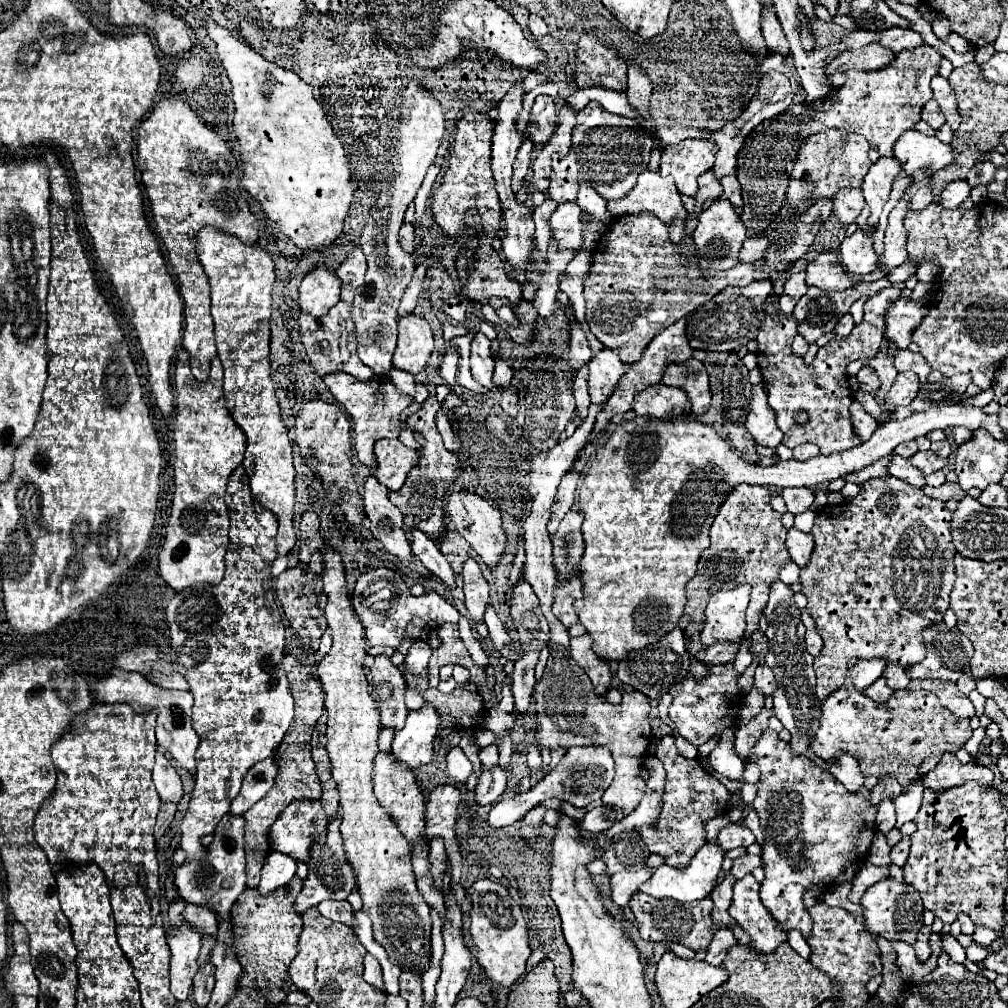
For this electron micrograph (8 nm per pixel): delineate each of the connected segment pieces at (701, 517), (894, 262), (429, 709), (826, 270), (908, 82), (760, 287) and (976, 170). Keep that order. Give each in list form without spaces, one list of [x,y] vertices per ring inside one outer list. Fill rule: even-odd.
[[[946,403],[942,407],[914,413],[912,417],[906,417],[902,421],[892,419],[880,425],[868,441],[854,449],[828,457],[818,455],[808,461],[778,461],[772,467],[744,461],[714,427],[684,415],[666,419],[636,417],[630,421],[622,421],[610,435],[610,439],[596,451],[588,471],[582,477],[584,485],[578,489],[578,503],[584,515],[582,533],[586,549],[580,561],[584,597],[574,603],[574,609],[580,617],[580,623],[594,639],[596,655],[606,661],[622,661],[630,651],[658,641],[676,627],[686,605],[684,587],[696,575],[698,559],[702,551],[710,545],[710,525],[718,515],[722,501],[726,501],[728,493],[734,491],[738,485],[774,485],[782,489],[814,487],[816,483],[828,483],[852,471],[860,471],[876,459],[890,455],[896,445],[922,437],[934,429],[952,429],[956,425],[978,429],[984,417],[986,415],[982,409],[962,403]]]
[[[904,195],[898,205],[892,209],[888,217],[888,227],[884,235],[884,259],[888,261],[886,271],[902,265],[906,261],[906,229],[904,229],[904,217],[908,213],[908,203],[910,197]]]
[[[424,703],[418,711],[410,711],[406,725],[396,731],[392,741],[392,755],[416,769],[434,759],[434,739],[438,735],[438,709]]]
[[[822,253],[812,263],[808,263],[806,269],[808,285],[826,289],[826,291],[844,291],[854,287],[858,281],[850,277],[836,253]]]
[[[920,45],[912,51],[900,51],[894,61],[878,71],[846,71],[846,83],[838,89],[836,103],[808,105],[798,103],[792,105],[786,113],[760,123],[746,137],[740,153],[738,153],[738,179],[742,179],[744,193],[744,225],[750,227],[754,237],[762,235],[762,231],[772,223],[772,217],[780,211],[780,205],[786,197],[790,169],[796,161],[796,153],[804,139],[812,133],[826,129],[846,129],[848,133],[862,133],[870,143],[870,161],[876,163],[880,157],[892,157],[892,147],[898,141],[900,133],[914,129],[920,121],[922,105],[932,99],[930,79],[938,73],[942,55],[930,47]]]
[[[762,279],[762,281],[750,283],[748,289],[746,289],[746,295],[736,295],[736,291],[740,291],[740,289],[726,287],[714,299],[710,299],[706,305],[702,305],[694,313],[690,313],[690,317],[686,321],[686,333],[688,333],[688,341],[690,341],[690,347],[692,349],[702,349],[702,351],[738,351],[750,339],[756,339],[756,323],[762,323],[764,321],[762,303],[770,295],[772,283],[768,279]]]
[[[978,161],[970,171],[968,171],[968,185],[976,187],[976,185],[988,185],[990,179],[996,173],[996,165],[992,165],[990,161]]]

